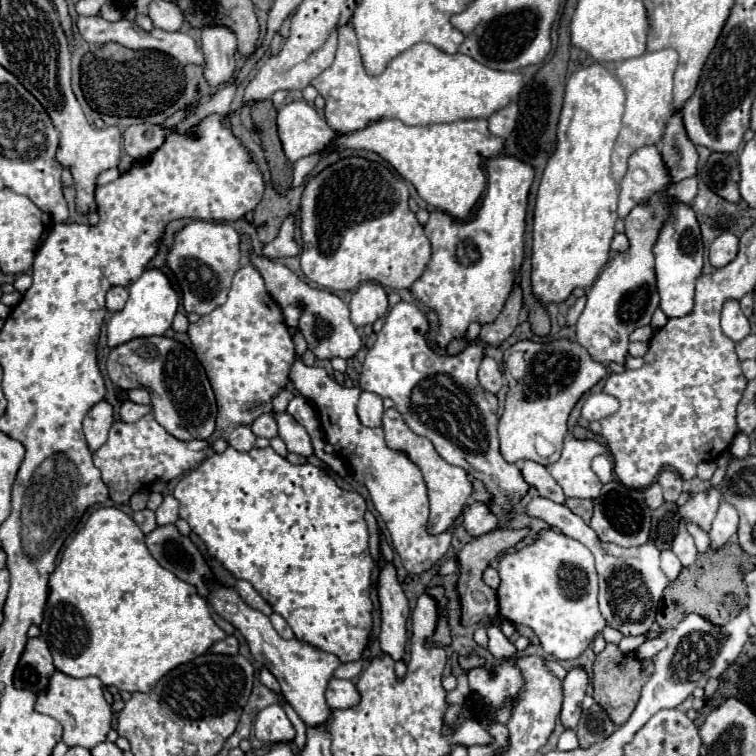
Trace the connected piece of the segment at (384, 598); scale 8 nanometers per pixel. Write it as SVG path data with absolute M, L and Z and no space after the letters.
M386 561L378 577L378 599L382 607L380 647L394 661L404 657L406 647L406 619L410 615L408 599L396 579L394 563Z

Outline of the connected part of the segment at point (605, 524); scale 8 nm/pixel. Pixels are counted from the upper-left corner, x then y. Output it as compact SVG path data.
M616 479L602 485L600 497L594 501L594 517L590 521L590 527L596 531L596 535L602 541L616 543L620 547L644 545L648 541L648 533L650 533L650 509L644 501L642 491L628 489Z

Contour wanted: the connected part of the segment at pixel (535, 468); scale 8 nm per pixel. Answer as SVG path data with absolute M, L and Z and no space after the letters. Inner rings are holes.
M524 461L522 465L524 479L538 491L540 497L548 497L556 503L564 503L566 495L562 493L562 487L552 479L548 469L536 461Z

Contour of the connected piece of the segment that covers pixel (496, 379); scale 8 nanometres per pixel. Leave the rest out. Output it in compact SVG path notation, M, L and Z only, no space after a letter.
M484 357L478 369L478 381L480 385L490 391L490 393L498 393L502 387L502 373L496 365L496 361L492 357Z

